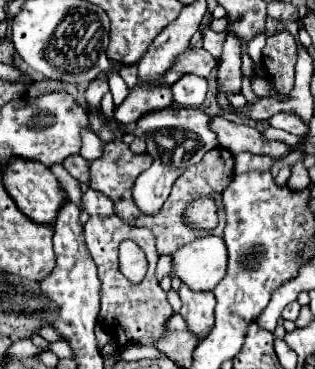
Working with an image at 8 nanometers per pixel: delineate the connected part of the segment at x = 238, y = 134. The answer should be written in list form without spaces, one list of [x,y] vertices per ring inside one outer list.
[[[221,114],[211,116],[209,128],[215,132],[217,142],[233,154],[239,154],[239,152],[269,152],[277,158],[283,158],[289,152],[289,146],[285,142],[279,142],[279,140],[265,142],[255,128],[233,124],[233,122],[225,120]]]

